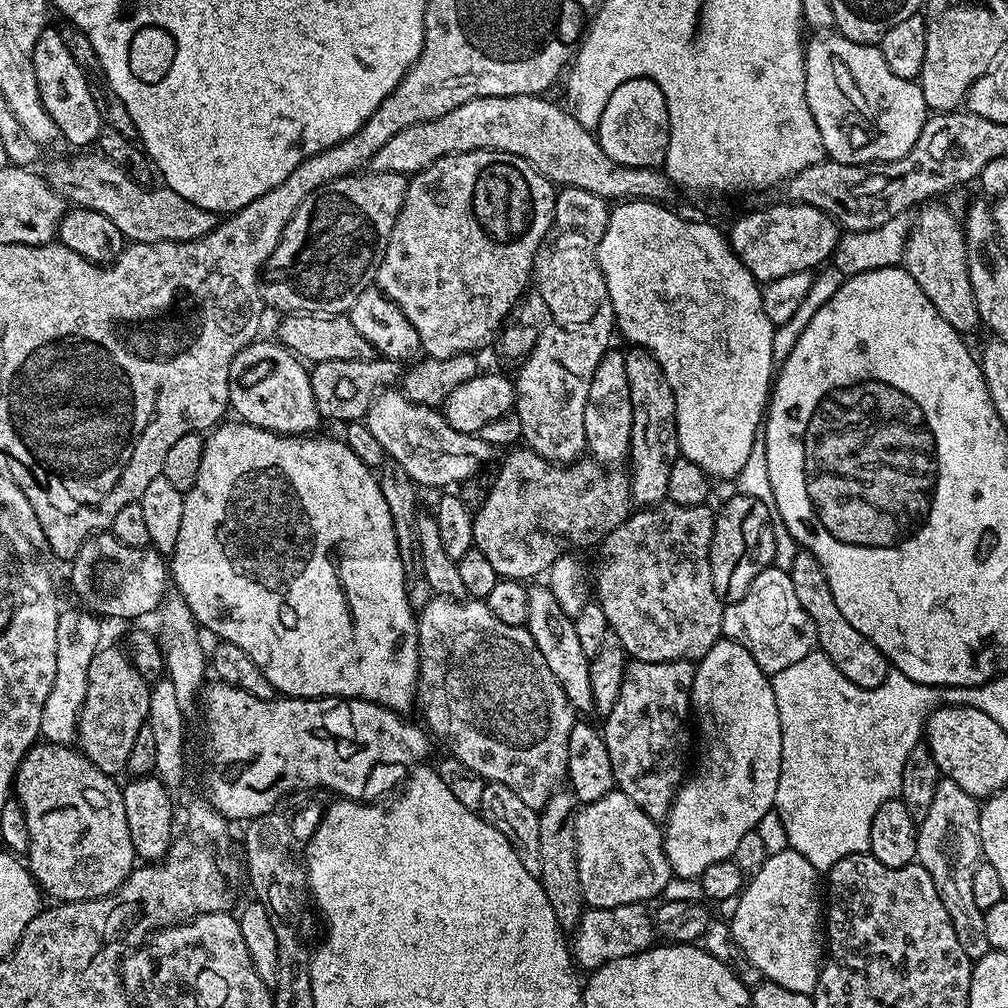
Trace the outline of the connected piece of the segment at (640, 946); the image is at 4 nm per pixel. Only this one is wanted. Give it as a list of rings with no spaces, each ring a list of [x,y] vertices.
[[[628,903],[622,906],[606,908],[588,908],[580,918],[570,940],[570,951],[575,965],[595,971],[614,958],[629,957],[631,954],[644,952],[656,940],[649,909],[644,904]]]

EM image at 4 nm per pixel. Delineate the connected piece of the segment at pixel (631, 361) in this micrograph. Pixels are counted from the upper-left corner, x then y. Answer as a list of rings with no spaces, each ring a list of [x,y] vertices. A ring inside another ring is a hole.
[[[633,346],[627,349],[624,361],[626,362],[626,382],[630,382],[630,406],[634,414],[632,423],[632,447],[630,449],[630,465],[632,472],[628,476],[628,485],[632,491],[632,503],[636,506],[655,506],[665,503],[670,486],[670,470],[680,456],[678,446],[678,430],[676,429],[676,403],[670,382],[666,382],[662,366],[645,348]]]

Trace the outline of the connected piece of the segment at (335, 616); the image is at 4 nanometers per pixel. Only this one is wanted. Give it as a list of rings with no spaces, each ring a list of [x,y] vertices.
[[[243,422],[228,423],[221,423],[207,433],[204,449],[202,450],[202,466],[198,466],[198,478],[194,478],[192,489],[184,493],[182,526],[178,529],[176,551],[171,553],[170,556],[170,580],[174,585],[175,591],[190,606],[196,623],[200,625],[205,633],[213,632],[216,638],[220,640],[234,642],[234,646],[241,648],[242,654],[246,654],[250,658],[250,662],[254,662],[254,666],[258,666],[258,670],[262,670],[266,682],[270,682],[273,690],[284,688],[283,695],[285,697],[319,700],[322,696],[338,696],[349,700],[373,700],[384,708],[390,708],[392,711],[401,714],[408,714],[408,711],[414,708],[414,705],[417,703],[418,685],[420,683],[420,639],[416,629],[418,616],[414,608],[412,612],[412,604],[408,601],[410,581],[404,574],[402,558],[398,556],[398,538],[394,536],[394,518],[390,518],[390,506],[386,506],[386,498],[382,498],[382,490],[380,489],[377,473],[373,469],[367,468],[362,462],[362,458],[358,458],[358,454],[354,454],[354,450],[350,450],[350,446],[344,443],[343,439],[336,438],[336,440],[331,440],[328,436],[320,436],[321,434],[305,434],[299,438],[285,438],[280,432],[271,432],[265,428],[255,428],[253,424]]]

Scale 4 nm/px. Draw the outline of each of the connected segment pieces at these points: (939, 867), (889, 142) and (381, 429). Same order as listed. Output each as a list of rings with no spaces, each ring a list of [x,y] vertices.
[[[940,779],[934,790],[934,802],[930,802],[930,811],[926,818],[919,821],[916,833],[916,860],[924,867],[926,874],[934,878],[934,886],[942,898],[942,906],[946,906],[946,914],[950,914],[950,922],[954,922],[954,934],[958,934],[958,943],[962,950],[973,962],[981,960],[990,951],[986,942],[986,922],[984,912],[978,910],[974,902],[973,879],[974,870],[980,865],[982,853],[980,851],[980,810],[981,805],[977,797],[966,794],[962,786],[952,780]]]
[[[816,34],[804,45],[804,69],[806,70],[806,102],[810,106],[810,114],[814,114],[814,126],[818,126],[818,134],[822,134],[822,146],[825,153],[831,148],[848,148],[848,164],[878,164],[886,160],[897,160],[911,150],[914,142],[918,142],[918,134],[922,134],[922,126],[927,122],[930,109],[926,106],[926,98],[922,94],[916,80],[898,78],[890,66],[886,66],[886,58],[882,58],[879,47],[874,44],[850,42],[839,34]]]
[[[400,390],[381,392],[370,406],[366,423],[370,434],[382,445],[385,457],[398,462],[417,486],[444,488],[447,484],[460,484],[492,460],[493,445],[471,432],[454,430],[443,411],[415,404]]]

